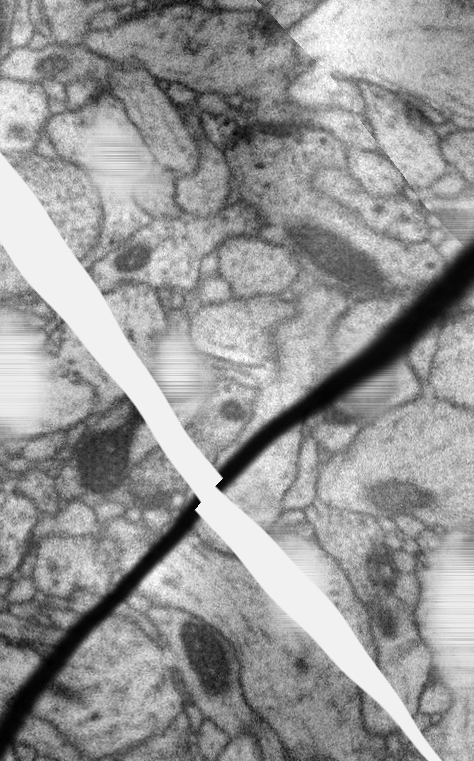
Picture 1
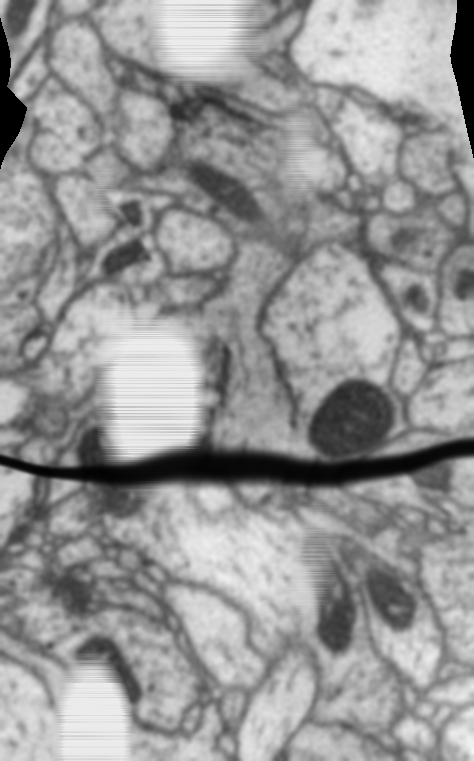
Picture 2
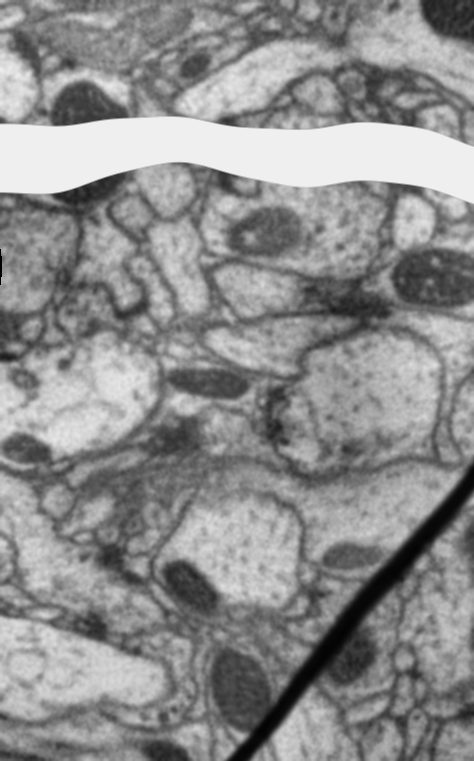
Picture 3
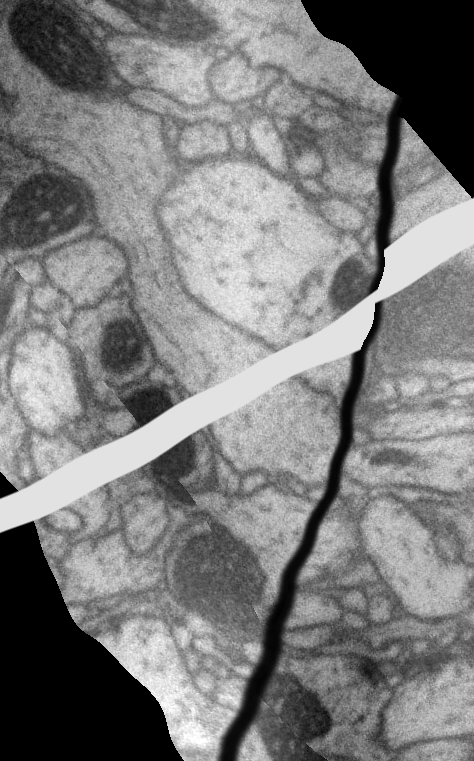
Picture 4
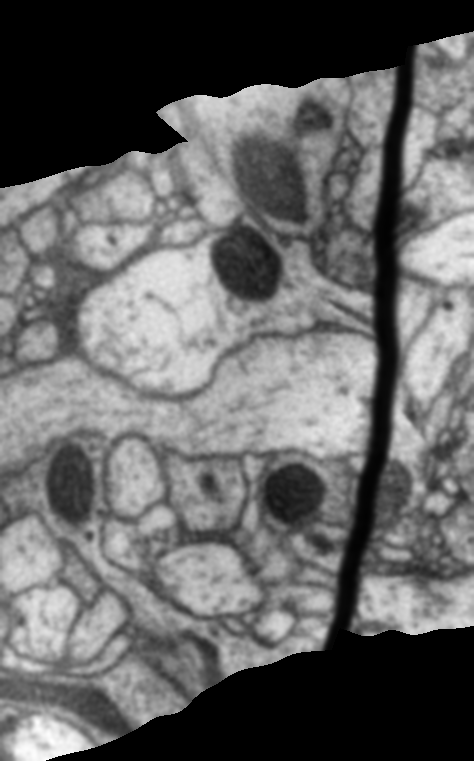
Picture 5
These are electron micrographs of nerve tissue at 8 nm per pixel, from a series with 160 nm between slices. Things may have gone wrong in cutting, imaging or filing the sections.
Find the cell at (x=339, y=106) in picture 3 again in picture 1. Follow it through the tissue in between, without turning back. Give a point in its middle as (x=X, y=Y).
(x=378, y=176)

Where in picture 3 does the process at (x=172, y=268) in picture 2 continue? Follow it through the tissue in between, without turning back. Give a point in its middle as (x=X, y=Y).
(x=247, y=291)

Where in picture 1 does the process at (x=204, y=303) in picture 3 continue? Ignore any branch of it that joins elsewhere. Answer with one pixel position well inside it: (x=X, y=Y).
(x=205, y=192)

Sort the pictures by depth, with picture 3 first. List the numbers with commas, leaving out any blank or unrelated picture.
3, 1, 2, 5, 4

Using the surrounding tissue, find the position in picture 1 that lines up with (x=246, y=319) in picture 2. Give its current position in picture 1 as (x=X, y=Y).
(x=299, y=336)

